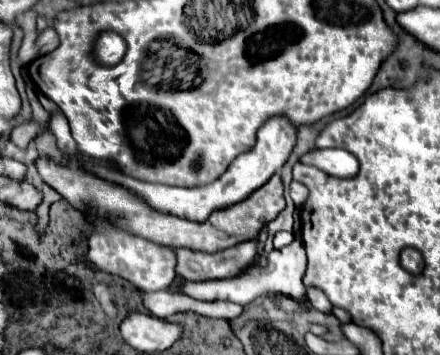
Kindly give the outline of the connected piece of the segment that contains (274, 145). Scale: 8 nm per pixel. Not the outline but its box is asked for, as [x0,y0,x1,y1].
[50,110,296,222]

